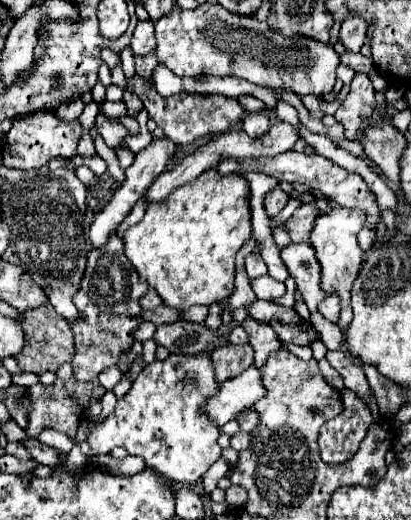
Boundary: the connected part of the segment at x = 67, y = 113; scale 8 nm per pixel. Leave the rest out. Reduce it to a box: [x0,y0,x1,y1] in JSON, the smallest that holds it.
[57,101,85,123]

